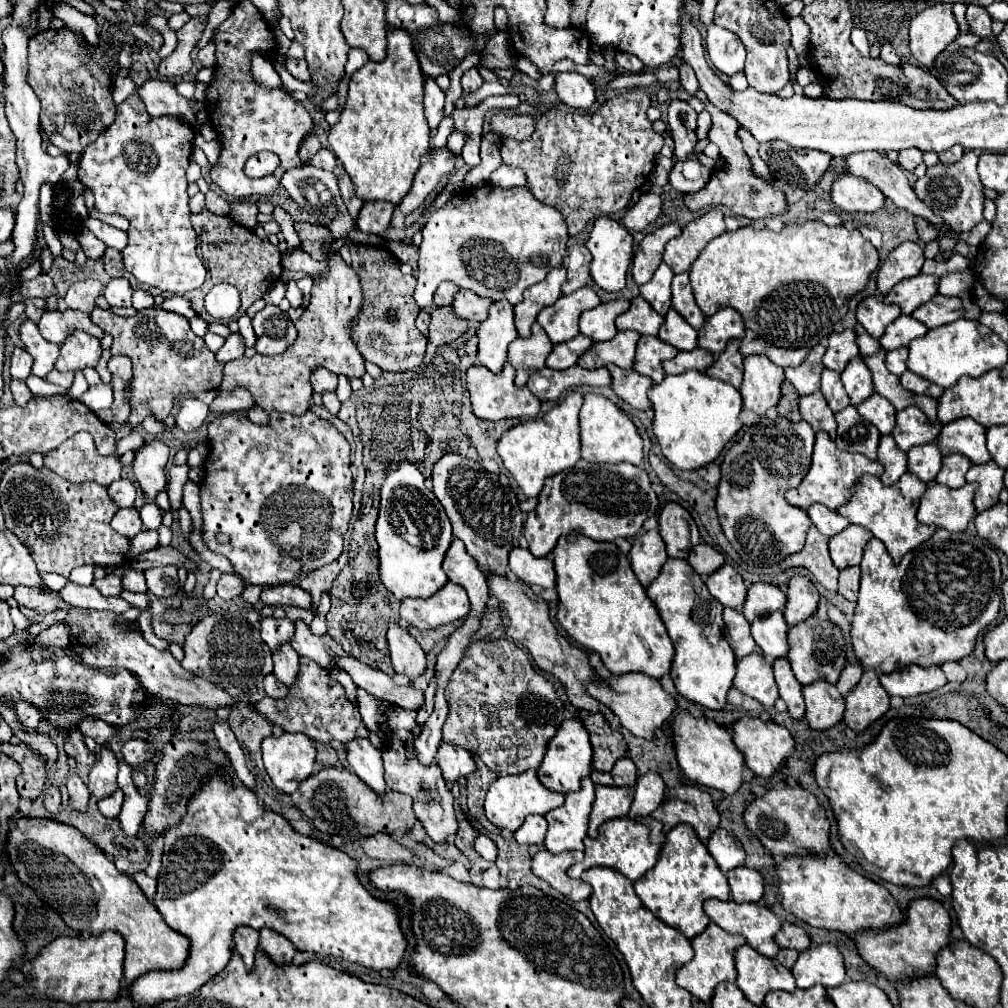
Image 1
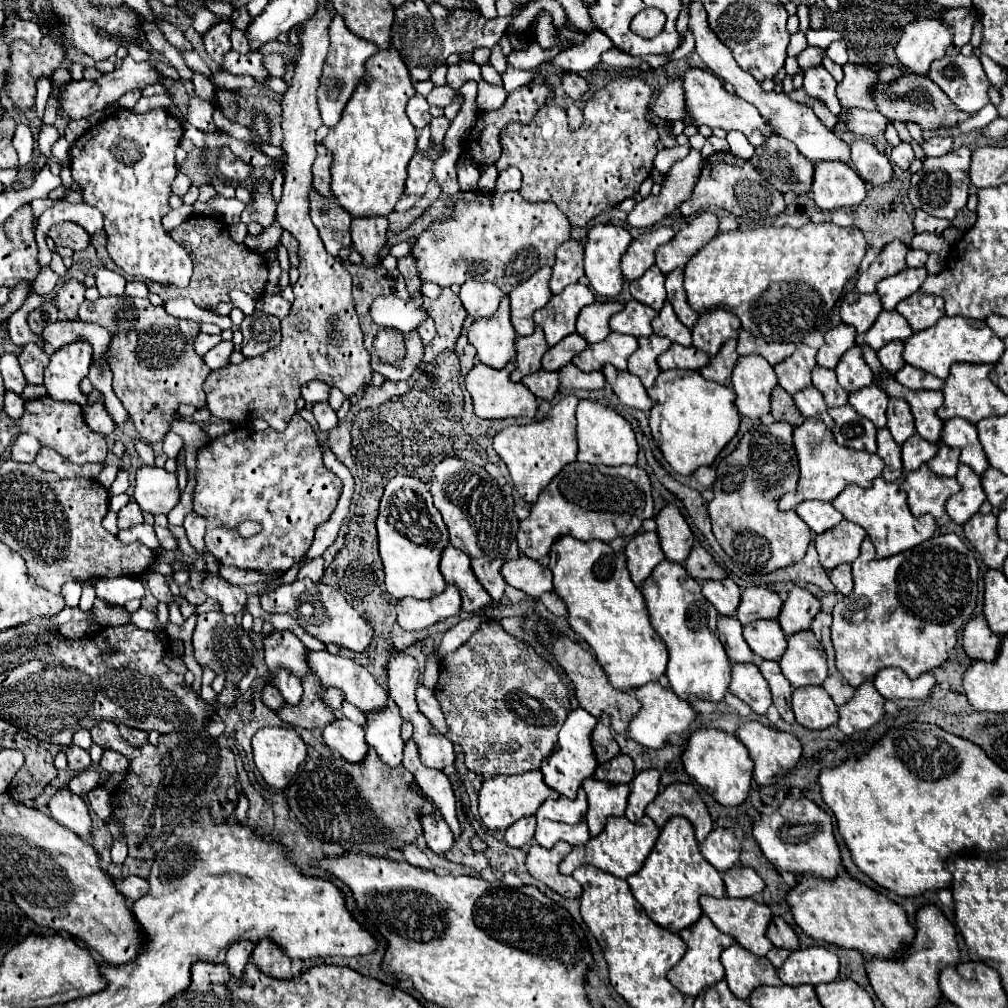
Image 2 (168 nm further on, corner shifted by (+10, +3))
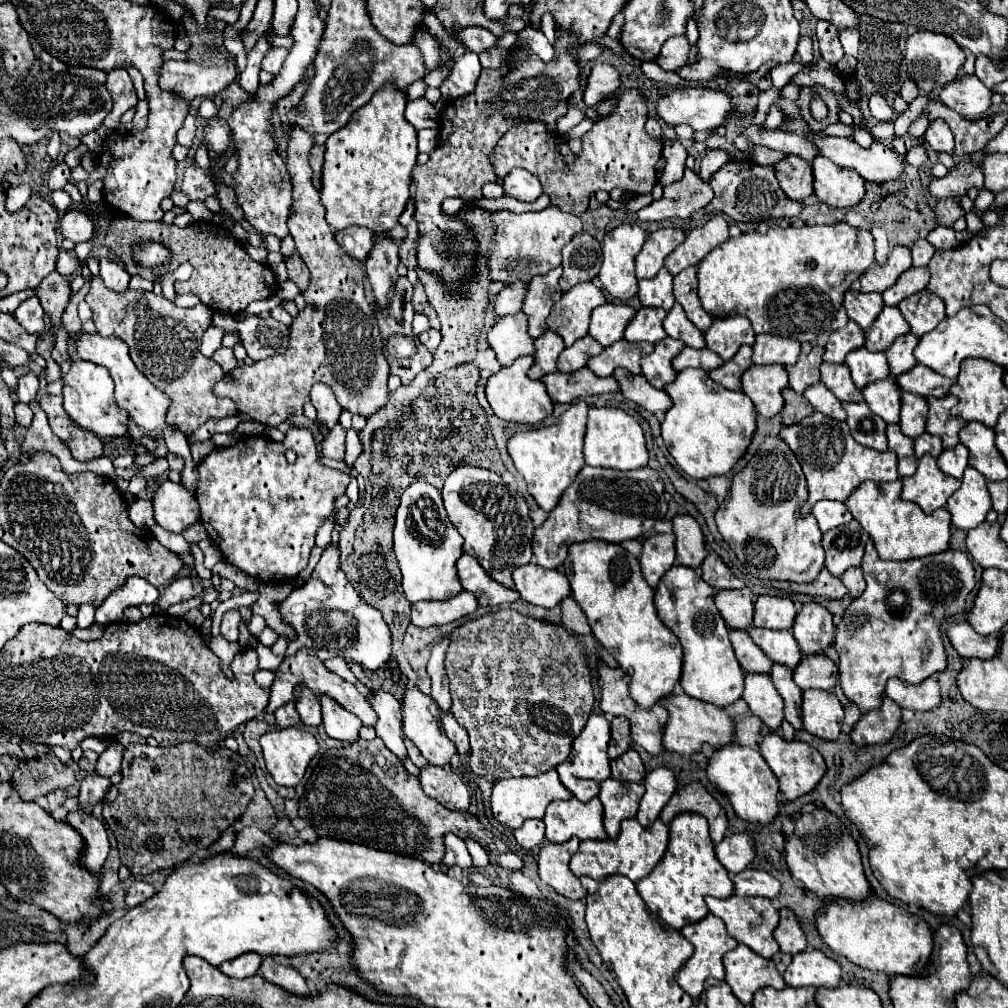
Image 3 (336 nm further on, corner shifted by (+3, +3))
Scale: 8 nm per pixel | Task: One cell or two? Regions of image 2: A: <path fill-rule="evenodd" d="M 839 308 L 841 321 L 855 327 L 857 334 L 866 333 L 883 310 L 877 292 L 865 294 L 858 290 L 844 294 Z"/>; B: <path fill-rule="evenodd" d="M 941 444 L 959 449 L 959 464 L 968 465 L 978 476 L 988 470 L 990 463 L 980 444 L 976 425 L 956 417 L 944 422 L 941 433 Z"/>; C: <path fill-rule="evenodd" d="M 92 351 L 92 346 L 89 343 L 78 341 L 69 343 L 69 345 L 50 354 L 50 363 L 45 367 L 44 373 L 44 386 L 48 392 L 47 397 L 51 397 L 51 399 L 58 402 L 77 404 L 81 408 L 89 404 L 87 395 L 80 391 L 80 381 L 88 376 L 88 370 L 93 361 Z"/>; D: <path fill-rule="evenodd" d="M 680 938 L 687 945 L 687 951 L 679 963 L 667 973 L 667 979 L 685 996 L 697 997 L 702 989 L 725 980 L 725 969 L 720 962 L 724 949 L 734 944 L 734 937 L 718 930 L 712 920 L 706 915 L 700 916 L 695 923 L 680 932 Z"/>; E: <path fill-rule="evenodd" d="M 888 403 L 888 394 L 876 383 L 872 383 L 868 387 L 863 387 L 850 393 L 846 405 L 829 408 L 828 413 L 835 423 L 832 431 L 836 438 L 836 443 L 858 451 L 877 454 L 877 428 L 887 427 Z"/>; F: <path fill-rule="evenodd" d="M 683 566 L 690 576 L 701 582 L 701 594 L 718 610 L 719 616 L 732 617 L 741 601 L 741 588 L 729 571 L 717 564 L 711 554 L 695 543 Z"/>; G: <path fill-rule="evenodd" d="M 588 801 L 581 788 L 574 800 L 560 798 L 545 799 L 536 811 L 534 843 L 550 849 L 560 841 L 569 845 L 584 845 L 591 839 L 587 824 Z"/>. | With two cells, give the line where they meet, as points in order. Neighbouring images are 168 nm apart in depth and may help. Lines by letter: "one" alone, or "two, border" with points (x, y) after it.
A: one
B: one
C: one
D: one
E: two, border (848, 402), (862, 414), (877, 427)
F: two, border (729, 576), (723, 579), (701, 582)
G: one

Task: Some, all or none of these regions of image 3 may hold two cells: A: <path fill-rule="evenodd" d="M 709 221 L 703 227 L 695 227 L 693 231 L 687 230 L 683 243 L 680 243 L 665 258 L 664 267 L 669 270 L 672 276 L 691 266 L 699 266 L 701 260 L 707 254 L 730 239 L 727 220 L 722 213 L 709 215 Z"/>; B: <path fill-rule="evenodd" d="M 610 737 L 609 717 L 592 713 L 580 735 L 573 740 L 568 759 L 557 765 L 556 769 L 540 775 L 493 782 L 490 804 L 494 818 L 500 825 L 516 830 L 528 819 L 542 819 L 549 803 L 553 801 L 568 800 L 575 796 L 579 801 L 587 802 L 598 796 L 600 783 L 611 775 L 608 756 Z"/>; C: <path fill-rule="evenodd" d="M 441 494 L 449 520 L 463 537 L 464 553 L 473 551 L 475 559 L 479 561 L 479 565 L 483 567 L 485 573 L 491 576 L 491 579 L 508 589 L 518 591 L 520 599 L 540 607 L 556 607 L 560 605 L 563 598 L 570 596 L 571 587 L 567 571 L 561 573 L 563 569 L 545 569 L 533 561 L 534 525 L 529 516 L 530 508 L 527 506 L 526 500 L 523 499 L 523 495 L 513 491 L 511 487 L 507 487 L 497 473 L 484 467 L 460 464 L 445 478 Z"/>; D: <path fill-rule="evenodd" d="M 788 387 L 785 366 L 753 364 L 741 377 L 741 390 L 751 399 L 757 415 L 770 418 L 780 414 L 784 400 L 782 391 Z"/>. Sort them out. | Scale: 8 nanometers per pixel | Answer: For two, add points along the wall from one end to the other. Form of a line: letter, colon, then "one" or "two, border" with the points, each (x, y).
A: one
B: two, border (556, 769), (559, 781), (574, 795)
C: two, border (532, 561), (521, 564), (512, 572), (511, 577), (515, 589)
D: one

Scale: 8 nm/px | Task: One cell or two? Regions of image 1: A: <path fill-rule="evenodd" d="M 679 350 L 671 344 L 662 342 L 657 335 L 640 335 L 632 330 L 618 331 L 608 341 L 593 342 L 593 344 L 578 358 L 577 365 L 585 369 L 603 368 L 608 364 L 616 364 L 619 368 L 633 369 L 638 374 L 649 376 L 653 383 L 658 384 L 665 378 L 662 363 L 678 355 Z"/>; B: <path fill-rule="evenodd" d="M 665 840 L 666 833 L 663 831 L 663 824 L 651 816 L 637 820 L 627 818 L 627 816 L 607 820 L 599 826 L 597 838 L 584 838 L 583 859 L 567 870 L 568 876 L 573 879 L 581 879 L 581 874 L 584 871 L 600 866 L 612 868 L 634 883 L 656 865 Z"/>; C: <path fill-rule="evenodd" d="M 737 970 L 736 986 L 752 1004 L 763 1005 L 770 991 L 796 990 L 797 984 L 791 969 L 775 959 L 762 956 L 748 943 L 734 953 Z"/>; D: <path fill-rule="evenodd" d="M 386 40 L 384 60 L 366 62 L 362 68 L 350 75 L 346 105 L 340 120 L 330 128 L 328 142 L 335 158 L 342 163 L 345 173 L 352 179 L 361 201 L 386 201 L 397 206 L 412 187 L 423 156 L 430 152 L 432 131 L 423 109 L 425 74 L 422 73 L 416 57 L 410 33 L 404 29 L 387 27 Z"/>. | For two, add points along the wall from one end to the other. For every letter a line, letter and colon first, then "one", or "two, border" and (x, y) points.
A: two, border (640, 335), (635, 345), (633, 368)
B: one
C: one
D: one

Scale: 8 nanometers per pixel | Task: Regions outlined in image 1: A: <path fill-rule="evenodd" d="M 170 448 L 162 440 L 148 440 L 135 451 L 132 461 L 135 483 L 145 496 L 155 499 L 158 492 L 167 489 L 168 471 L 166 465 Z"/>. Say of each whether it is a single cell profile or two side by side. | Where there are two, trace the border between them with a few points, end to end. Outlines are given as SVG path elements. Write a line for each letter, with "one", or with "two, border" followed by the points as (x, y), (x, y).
A: one

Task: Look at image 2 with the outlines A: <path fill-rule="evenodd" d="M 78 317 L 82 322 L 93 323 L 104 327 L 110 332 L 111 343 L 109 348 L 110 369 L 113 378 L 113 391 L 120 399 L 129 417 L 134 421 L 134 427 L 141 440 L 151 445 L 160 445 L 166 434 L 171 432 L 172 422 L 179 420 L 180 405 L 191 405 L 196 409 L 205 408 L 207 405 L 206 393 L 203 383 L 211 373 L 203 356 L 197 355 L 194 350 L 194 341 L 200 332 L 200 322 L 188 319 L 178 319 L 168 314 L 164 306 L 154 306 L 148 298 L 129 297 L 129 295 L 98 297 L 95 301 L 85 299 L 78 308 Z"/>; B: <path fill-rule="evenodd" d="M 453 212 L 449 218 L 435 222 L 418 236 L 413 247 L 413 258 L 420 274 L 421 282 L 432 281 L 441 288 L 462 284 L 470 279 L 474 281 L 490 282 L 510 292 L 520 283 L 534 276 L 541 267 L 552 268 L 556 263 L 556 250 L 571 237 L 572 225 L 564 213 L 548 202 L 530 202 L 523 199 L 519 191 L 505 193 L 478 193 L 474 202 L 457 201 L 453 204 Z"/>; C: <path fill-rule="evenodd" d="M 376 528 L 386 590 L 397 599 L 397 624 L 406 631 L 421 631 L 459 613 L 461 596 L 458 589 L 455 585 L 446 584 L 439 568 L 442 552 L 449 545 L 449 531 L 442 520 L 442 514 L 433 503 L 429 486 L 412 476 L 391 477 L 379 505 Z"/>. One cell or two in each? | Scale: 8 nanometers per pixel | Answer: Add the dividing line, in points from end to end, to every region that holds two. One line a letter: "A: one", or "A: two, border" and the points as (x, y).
A: one
B: one
C: two, border (447, 584), (438, 594), (430, 598), (420, 599), (406, 596), (397, 600)

